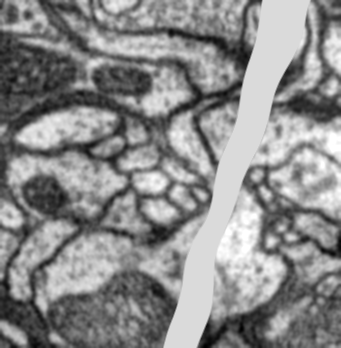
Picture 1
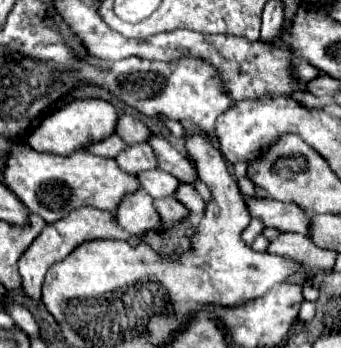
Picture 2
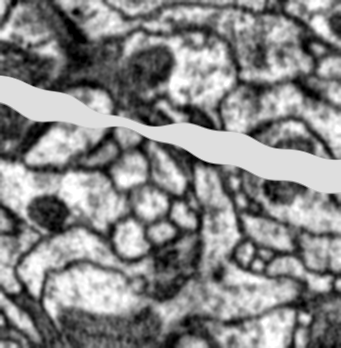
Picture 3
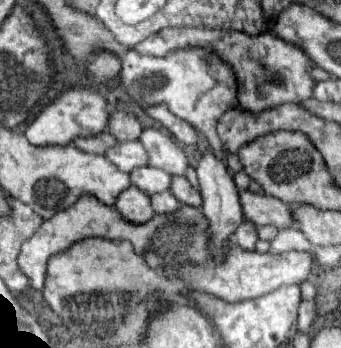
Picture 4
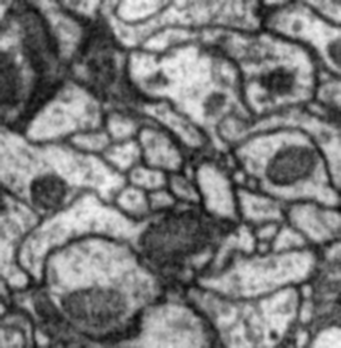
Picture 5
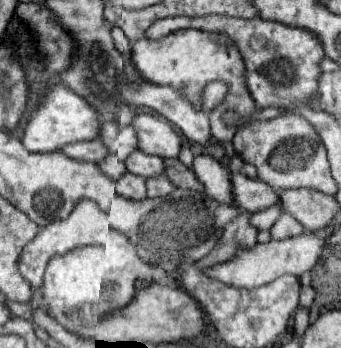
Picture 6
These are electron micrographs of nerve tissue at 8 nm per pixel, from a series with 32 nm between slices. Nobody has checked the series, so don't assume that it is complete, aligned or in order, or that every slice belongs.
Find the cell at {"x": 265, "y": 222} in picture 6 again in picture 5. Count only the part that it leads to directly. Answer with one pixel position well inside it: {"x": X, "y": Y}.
{"x": 264, "y": 233}

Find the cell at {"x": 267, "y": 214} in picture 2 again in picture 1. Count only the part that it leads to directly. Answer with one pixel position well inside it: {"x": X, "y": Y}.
{"x": 312, "y": 227}

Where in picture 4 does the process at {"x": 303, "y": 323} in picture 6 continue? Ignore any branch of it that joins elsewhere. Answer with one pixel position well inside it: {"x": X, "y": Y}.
{"x": 302, "y": 342}

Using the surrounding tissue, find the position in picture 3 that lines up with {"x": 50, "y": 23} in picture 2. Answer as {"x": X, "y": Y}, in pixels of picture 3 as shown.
{"x": 51, "y": 17}

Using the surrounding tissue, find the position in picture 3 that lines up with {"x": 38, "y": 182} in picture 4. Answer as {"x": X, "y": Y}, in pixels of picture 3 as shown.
{"x": 34, "y": 200}

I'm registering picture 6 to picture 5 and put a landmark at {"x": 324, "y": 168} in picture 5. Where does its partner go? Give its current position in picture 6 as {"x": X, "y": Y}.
{"x": 324, "y": 157}

